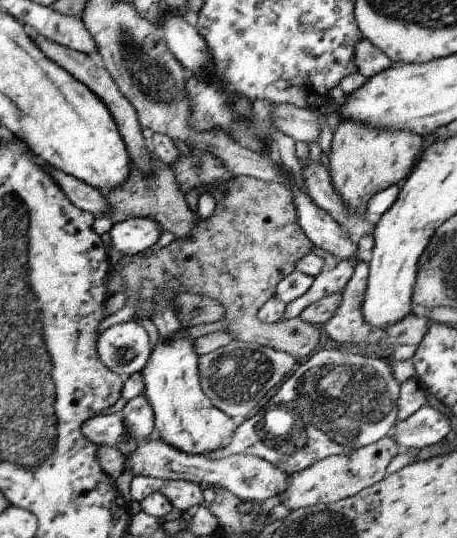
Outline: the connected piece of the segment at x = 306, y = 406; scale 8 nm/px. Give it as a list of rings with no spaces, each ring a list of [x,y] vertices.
[[[334,349],[319,350],[305,363],[297,366],[276,393],[249,419],[237,422],[229,441],[218,450],[208,452],[207,458],[218,460],[233,454],[249,454],[264,459],[284,471],[295,473],[310,463],[337,454],[350,454],[354,449],[375,443],[387,436],[396,420],[398,383],[392,376],[386,358],[367,357]]]

